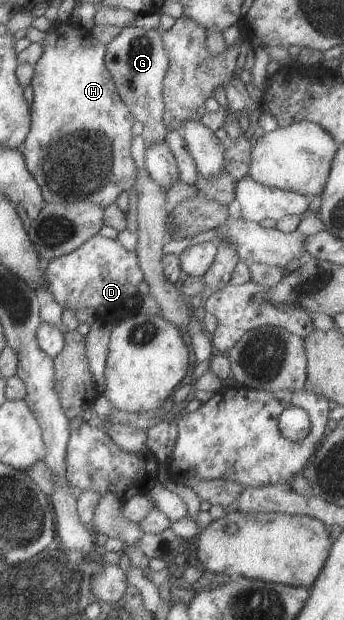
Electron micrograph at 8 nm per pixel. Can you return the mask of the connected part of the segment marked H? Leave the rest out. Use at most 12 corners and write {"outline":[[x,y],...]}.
{"outline":[[54,20],[22,151],[46,203],[139,178],[107,44]]}

